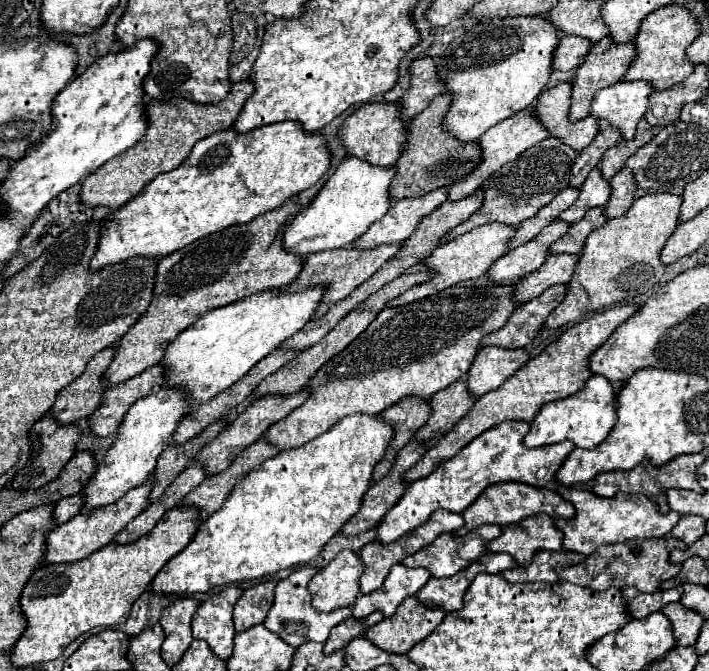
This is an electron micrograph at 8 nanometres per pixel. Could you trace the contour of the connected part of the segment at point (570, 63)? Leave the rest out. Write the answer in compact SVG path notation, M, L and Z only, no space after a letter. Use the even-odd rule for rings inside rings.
M561 36L557 50L553 52L553 66L551 70L573 70L577 68L585 54L589 52L591 44L587 38L577 38L577 36Z

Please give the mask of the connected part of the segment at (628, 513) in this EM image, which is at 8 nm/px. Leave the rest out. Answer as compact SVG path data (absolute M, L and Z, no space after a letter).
M559 486L557 492L575 506L573 520L557 520L557 528L563 532L563 546L571 552L591 556L603 544L625 542L629 538L653 538L665 536L679 522L681 514L669 512L661 514L659 506L641 494L617 494L613 498L603 498L587 490Z

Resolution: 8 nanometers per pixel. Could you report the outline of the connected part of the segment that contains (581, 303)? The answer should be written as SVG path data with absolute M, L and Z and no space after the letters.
M647 194L647 196L641 196L633 202L633 206L629 208L629 214L623 214L619 218L611 218L601 228L593 230L589 234L589 238L585 240L585 246L579 254L577 270L575 270L571 282L567 284L569 294L565 294L563 302L553 310L553 314L549 314L543 328L553 330L553 328L561 328L561 326L579 322L585 316L589 316L589 314L605 308L605 306L619 304L623 300L631 300L631 298L637 298L637 296L643 296L645 292L649 292L659 282L659 278L663 276L665 266L659 260L659 252L661 252L661 246L667 242L667 238L677 228L679 206L681 206L681 196L675 196L675 194Z

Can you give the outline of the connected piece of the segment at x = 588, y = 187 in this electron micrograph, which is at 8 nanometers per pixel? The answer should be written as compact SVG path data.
M591 170L587 180L583 182L583 186L579 188L579 198L573 206L569 206L569 210L561 212L557 220L563 220L567 224L575 224L579 222L585 212L589 208L595 208L595 206L605 206L607 200L609 200L609 194L611 194L611 186L607 180L601 178L601 170Z

